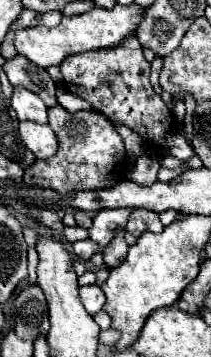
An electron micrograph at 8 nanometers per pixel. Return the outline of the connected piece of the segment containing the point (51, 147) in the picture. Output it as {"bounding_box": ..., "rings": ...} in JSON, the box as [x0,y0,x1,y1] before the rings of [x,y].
{"bounding_box":[19,121,57,159],"rings":[[[31,121],[19,123],[19,137],[37,159],[47,159],[57,151],[57,137],[49,125],[35,125]]]}

